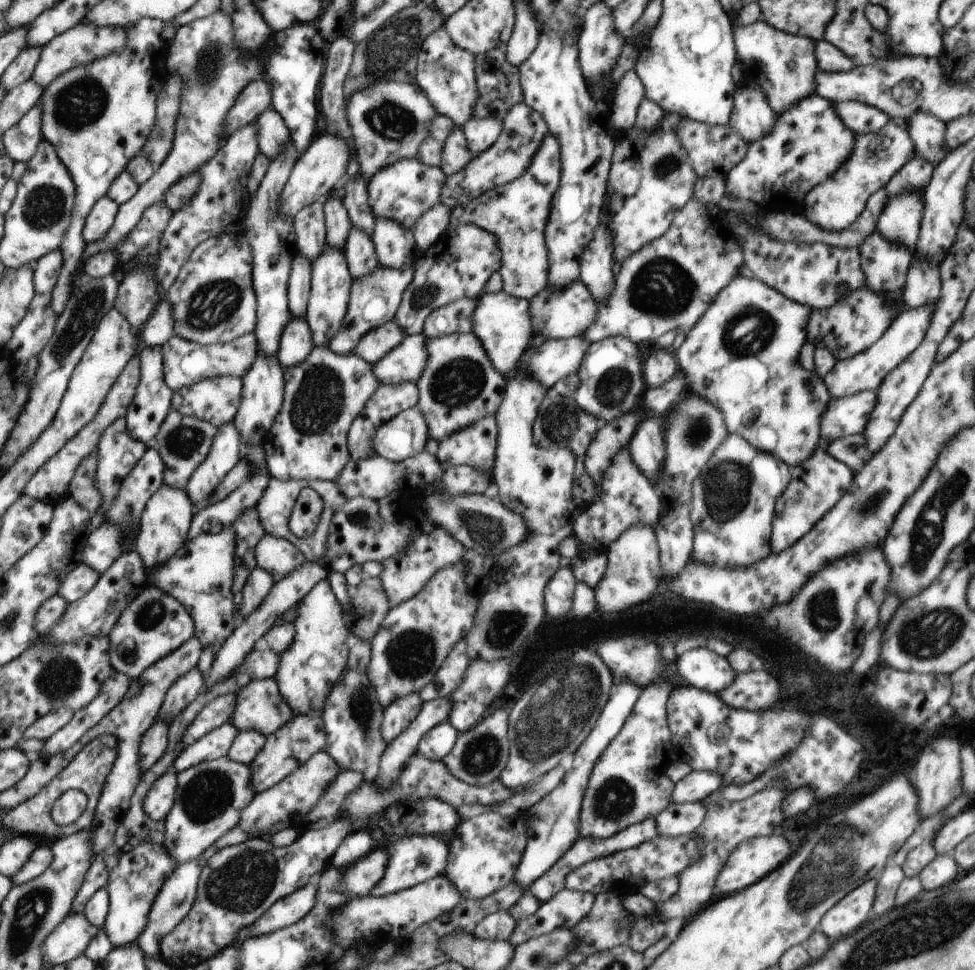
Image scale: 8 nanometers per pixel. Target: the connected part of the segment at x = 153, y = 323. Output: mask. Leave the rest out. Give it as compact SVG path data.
M163 295L161 304L153 313L153 317L143 328L137 330L142 345L162 348L174 335L174 318L172 304Z

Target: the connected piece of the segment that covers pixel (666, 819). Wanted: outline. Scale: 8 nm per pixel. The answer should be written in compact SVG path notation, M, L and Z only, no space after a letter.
M671 803L656 819L659 835L676 837L694 833L705 820L707 808L701 803Z

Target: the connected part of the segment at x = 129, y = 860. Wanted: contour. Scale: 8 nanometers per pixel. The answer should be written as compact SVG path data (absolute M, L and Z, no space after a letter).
M150 842L128 850L119 858L118 864L112 868L109 875L107 889L111 906L103 928L106 936L110 938L113 948L137 943L142 932L145 932L149 925L149 915L156 903L157 896L165 887L166 880L177 871L178 864L172 856L169 856L164 846L150 844Z

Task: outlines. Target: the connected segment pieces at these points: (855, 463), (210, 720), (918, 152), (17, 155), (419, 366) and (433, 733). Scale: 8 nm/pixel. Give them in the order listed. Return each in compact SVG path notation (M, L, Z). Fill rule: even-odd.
M863 434L844 436L832 440L827 444L828 454L840 462L844 462L848 468L858 468L866 456L870 454L866 448L866 438Z
M233 694L220 695L206 704L196 716L196 720L192 720L192 724L186 726L188 730L182 734L184 736L182 746L187 747L194 744L210 730L214 730L226 722L230 723L234 708L236 708L236 696Z
M918 112L908 119L908 134L914 144L915 155L934 165L942 162L949 154L946 150L946 123L932 116Z
M36 104L20 122L10 126L3 135L5 148L14 162L28 163L42 142L42 109Z
M422 333L406 335L382 360L372 364L372 372L382 385L416 383L426 368L426 362L426 338Z
M440 722L422 736L417 753L429 760L442 761L456 744L458 736L458 730L452 724Z

